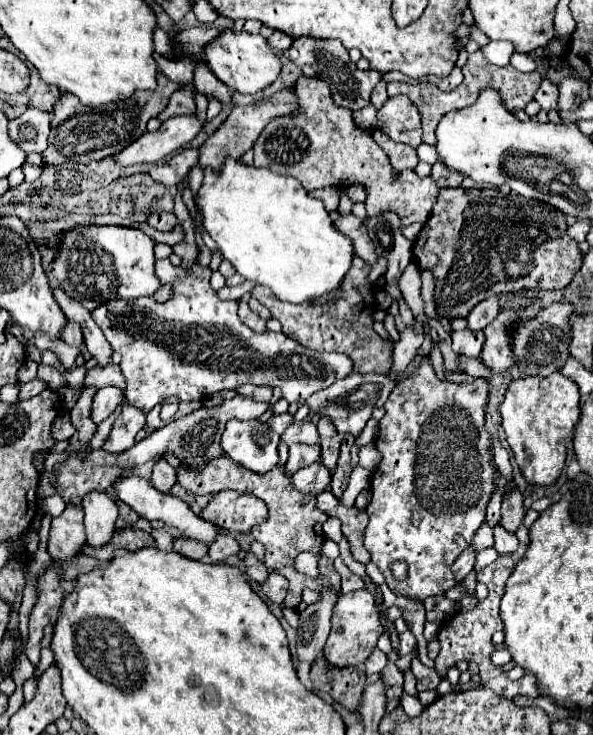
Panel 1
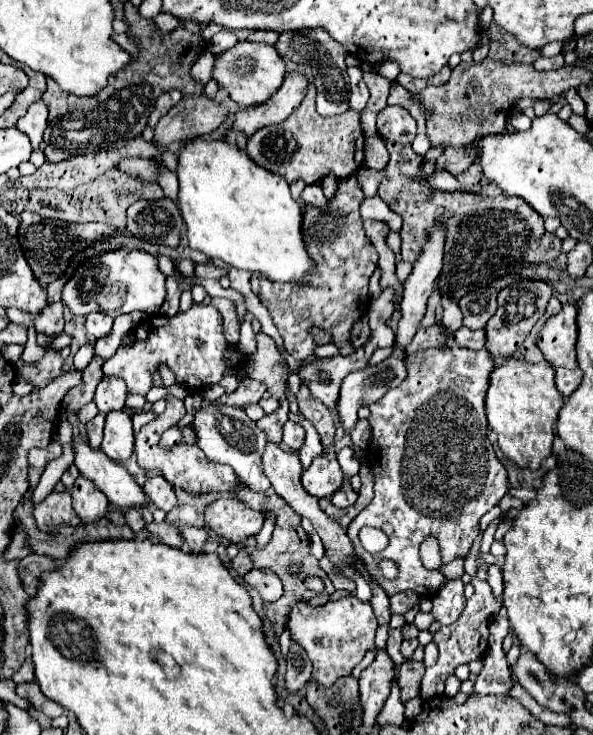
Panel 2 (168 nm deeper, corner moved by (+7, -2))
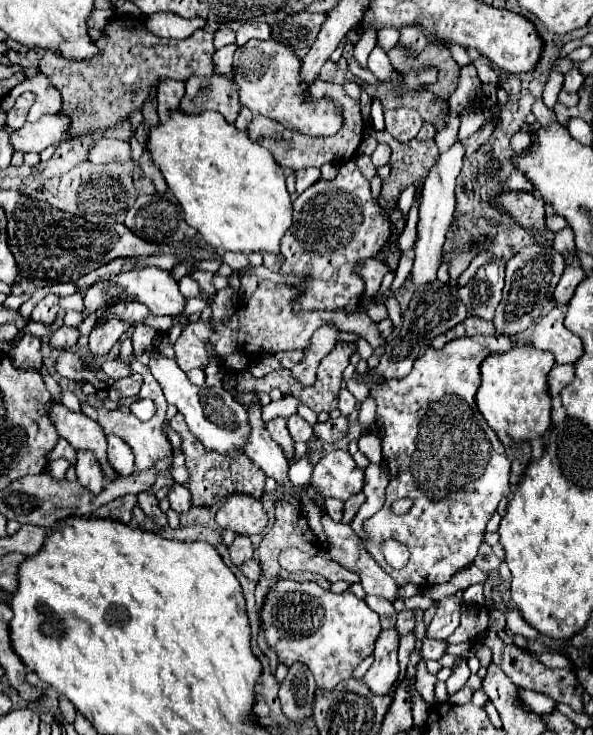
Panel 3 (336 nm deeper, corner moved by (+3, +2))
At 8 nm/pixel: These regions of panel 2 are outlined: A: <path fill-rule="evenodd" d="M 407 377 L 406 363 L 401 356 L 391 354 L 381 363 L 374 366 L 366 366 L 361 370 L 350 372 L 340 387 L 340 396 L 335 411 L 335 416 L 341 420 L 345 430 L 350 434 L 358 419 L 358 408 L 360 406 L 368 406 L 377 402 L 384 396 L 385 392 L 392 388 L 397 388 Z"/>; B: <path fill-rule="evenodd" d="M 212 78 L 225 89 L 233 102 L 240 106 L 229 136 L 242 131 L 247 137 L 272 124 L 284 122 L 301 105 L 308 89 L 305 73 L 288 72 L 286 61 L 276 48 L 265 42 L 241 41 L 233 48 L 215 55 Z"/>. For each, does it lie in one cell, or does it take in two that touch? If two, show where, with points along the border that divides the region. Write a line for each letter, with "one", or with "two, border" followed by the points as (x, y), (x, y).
A: one
B: two, border (288, 73), (282, 79), (278, 89), (263, 103), (258, 106), (240, 109)

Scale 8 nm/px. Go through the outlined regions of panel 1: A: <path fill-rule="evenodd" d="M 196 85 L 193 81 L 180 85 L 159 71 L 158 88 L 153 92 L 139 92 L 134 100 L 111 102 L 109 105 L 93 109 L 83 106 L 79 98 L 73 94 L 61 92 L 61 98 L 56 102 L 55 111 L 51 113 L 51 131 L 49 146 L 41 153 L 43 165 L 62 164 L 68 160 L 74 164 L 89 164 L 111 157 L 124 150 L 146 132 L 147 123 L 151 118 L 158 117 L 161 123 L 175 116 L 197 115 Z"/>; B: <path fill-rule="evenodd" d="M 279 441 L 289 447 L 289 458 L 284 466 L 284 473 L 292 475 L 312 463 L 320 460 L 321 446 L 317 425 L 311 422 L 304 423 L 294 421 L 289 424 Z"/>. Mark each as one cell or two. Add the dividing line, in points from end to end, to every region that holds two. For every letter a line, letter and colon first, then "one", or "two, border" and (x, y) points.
A: two, border (181, 85), (169, 97), (165, 107), (157, 116)
B: two, border (318, 443), (296, 443), (288, 446)

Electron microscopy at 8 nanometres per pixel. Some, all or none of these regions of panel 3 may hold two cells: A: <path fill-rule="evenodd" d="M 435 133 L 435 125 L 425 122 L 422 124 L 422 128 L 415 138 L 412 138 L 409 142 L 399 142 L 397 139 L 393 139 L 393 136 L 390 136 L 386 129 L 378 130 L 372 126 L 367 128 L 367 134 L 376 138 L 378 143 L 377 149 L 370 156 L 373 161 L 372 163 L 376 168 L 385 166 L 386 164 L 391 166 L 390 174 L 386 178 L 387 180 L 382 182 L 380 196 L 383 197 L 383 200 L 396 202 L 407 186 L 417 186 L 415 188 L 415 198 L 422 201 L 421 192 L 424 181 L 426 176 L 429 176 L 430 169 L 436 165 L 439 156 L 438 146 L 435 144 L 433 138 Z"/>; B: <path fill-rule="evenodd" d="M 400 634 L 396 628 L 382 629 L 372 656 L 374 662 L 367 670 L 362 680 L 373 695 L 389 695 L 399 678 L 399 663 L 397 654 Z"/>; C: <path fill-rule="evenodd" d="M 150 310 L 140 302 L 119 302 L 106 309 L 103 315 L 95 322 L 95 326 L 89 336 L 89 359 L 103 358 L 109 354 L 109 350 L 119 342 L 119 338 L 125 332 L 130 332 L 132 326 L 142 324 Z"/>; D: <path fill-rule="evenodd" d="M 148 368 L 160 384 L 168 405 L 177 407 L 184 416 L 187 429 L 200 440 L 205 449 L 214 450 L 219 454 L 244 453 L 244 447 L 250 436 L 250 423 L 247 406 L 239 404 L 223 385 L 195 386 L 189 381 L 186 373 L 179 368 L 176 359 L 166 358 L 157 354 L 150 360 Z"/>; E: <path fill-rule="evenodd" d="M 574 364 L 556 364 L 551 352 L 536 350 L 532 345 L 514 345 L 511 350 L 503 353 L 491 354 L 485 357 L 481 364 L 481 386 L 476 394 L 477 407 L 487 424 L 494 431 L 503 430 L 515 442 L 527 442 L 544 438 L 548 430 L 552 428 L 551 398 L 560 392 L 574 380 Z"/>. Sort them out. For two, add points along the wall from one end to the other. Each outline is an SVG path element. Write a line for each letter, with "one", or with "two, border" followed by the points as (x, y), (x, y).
A: two, border (378, 143), (384, 142), (390, 148), (388, 163)
B: one
C: two, border (96, 326), (111, 316), (118, 316), (126, 320), (131, 326)
D: one
E: two, border (556, 364), (548, 372), (547, 376), (548, 391), (551, 397)

